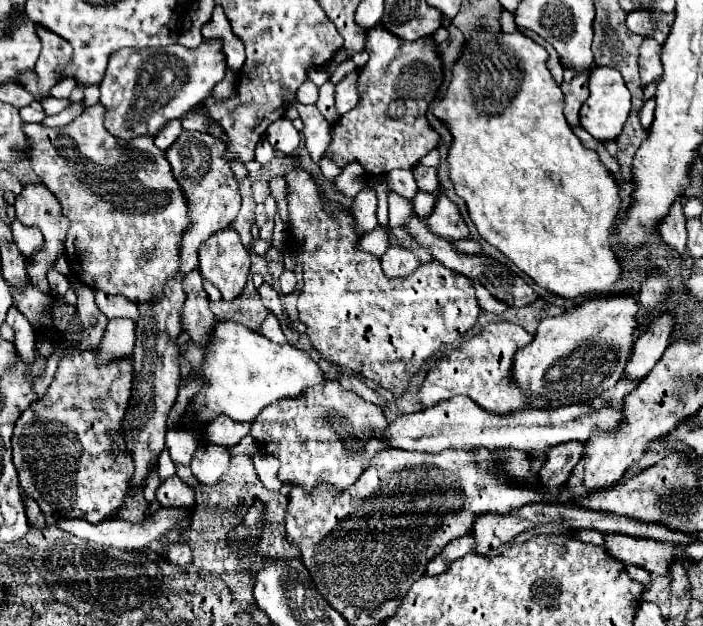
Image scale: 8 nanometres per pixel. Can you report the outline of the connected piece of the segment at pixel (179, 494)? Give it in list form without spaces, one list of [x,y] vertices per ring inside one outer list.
[[[171,476],[161,482],[157,490],[157,500],[161,506],[167,508],[193,508],[195,506],[195,492],[179,480],[179,476]]]

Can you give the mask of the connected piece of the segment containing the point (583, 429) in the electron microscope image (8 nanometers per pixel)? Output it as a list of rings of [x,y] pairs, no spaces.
[[[453,396],[449,400],[441,400],[433,408],[399,416],[391,422],[385,430],[377,430],[377,436],[389,440],[391,448],[403,450],[419,450],[437,454],[445,448],[455,450],[471,450],[475,446],[485,448],[517,448],[525,452],[545,454],[547,448],[557,446],[561,442],[579,440],[585,442],[591,436],[591,428],[613,428],[621,420],[621,410],[615,408],[599,408],[595,410],[591,404],[573,404],[563,408],[531,408],[531,410],[517,410],[507,416],[499,416],[495,412],[485,412],[479,404],[475,404],[469,396]]]

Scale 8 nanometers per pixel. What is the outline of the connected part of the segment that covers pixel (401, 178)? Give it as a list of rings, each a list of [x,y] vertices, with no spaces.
[[[393,170],[393,172],[389,172],[387,184],[389,184],[391,192],[397,192],[397,194],[409,198],[409,200],[417,192],[417,184],[413,180],[413,172],[411,170]]]

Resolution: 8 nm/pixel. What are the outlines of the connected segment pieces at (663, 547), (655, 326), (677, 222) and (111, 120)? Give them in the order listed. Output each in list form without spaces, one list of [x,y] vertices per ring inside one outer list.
[[[603,534],[605,550],[625,566],[639,566],[647,572],[667,576],[669,564],[677,558],[683,560],[683,552],[675,550],[671,542],[657,542],[651,538],[635,538],[627,534]]]
[[[661,314],[641,332],[641,336],[633,344],[623,378],[637,382],[655,366],[655,362],[663,356],[665,348],[669,346],[671,324],[673,318],[669,314]]]
[[[675,200],[673,206],[669,208],[669,214],[661,220],[659,224],[659,232],[663,236],[663,240],[675,248],[679,254],[685,252],[685,242],[687,242],[687,232],[685,232],[685,214],[683,214],[683,206],[681,200]]]
[[[203,40],[197,48],[185,48],[181,44],[157,46],[157,48],[121,48],[113,52],[107,64],[105,78],[101,82],[101,104],[107,108],[105,128],[121,138],[151,134],[171,118],[181,118],[185,112],[201,104],[215,84],[225,78],[227,58],[223,52],[223,40]]]

